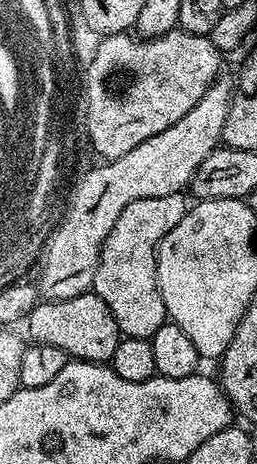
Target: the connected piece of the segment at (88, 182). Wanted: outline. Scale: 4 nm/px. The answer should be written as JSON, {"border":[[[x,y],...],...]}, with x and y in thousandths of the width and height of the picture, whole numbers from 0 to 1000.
{"border":[[[868,164],[840,168],[821,179],[821,188],[782,207],[782,216],[767,216],[767,224],[735,233],[735,241],[720,241],[720,250],[704,250],[689,267],[642,276],[642,284],[611,284],[611,293],[580,293],[580,302],[533,310],[518,328],[486,328],[486,336],[405,347],[385,353],[401,358],[370,358],[311,379],[307,394],[276,418],[276,438],[261,444],[261,463],[249,466],[245,481],[198,506],[179,506],[167,524],[144,623],[171,644],[268,647],[284,638],[342,631],[366,619],[401,519],[424,509],[440,483],[455,483],[455,466],[471,466],[479,450],[521,427],[658,422],[732,407],[743,381],[782,353],[782,345],[798,345],[798,336],[813,336],[856,313],[875,276],[875,250],[891,250],[907,209],[907,192],[899,194],[875,168]]]}

